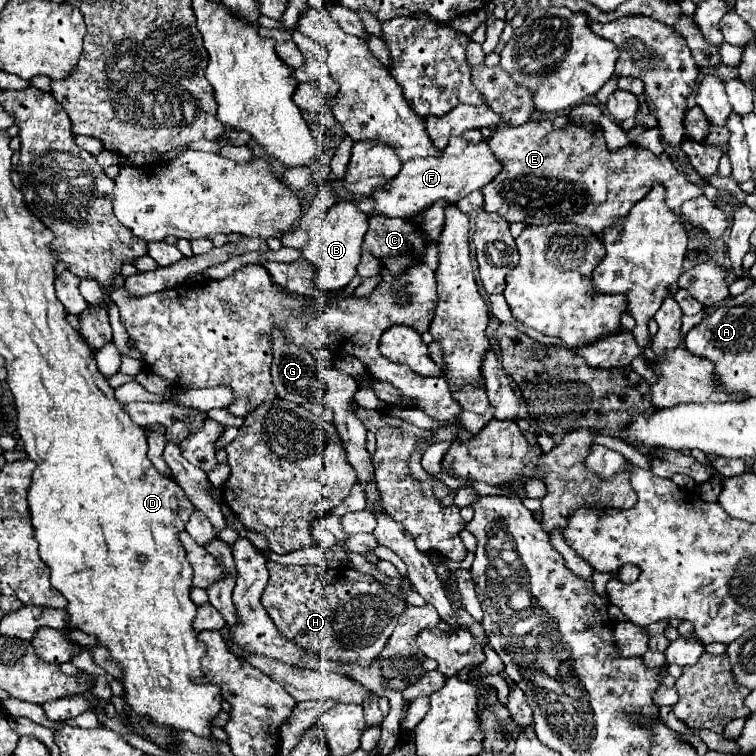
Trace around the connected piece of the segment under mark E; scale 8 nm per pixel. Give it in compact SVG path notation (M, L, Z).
M536 120L536 128L530 122L522 126L498 126L494 136L488 140L494 156L500 160L502 170L486 184L480 192L484 196L484 210L498 212L508 222L524 222L534 226L548 226L554 222L572 222L580 224L592 234L600 236L606 228L616 224L616 220L628 216L630 208L642 200L656 182L666 188L666 204L672 210L678 210L686 200L702 196L702 188L692 184L674 164L674 160L662 152L660 156L652 154L642 146L626 146L626 158L620 152L610 152L604 142L602 128L598 124L566 124L564 128L554 128L550 120Z

